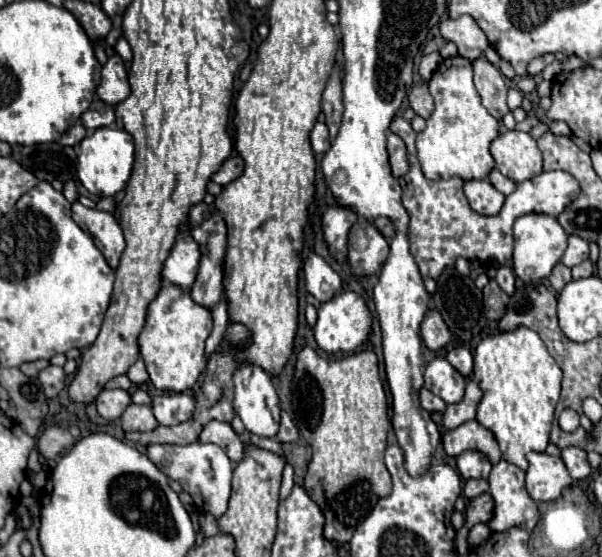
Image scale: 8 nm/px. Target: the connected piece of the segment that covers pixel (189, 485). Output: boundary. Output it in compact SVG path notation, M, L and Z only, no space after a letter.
M200 441L190 445L150 445L148 447L150 461L170 479L178 481L186 493L194 499L194 505L202 513L212 513L216 519L226 513L230 499L230 481L232 481L232 463L224 449L218 445L204 445Z

